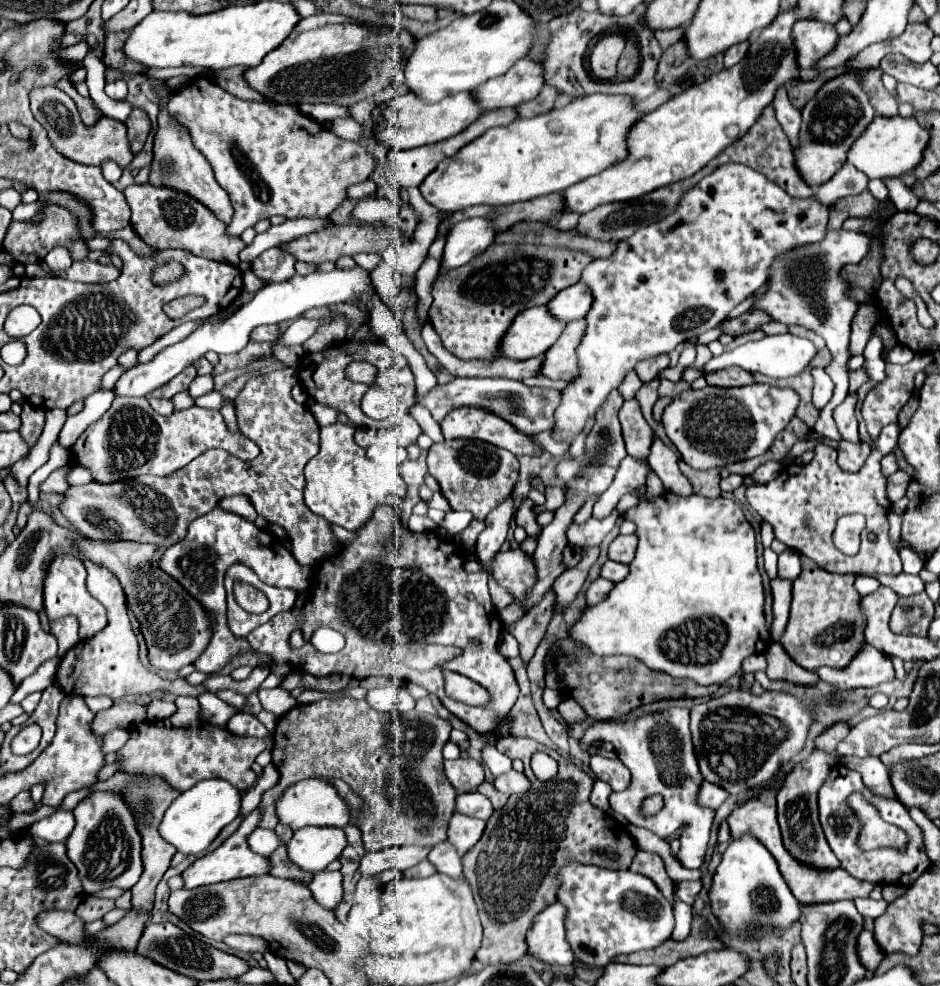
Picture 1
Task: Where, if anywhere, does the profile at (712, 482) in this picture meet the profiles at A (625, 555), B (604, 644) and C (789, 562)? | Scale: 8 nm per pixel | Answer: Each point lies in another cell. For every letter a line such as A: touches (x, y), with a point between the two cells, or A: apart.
A: apart
B: touches (703, 496)
C: apart

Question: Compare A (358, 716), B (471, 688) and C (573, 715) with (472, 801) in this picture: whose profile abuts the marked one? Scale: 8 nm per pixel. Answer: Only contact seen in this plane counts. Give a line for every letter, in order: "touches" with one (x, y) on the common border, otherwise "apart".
A: touches (455, 802)
B: apart
C: apart

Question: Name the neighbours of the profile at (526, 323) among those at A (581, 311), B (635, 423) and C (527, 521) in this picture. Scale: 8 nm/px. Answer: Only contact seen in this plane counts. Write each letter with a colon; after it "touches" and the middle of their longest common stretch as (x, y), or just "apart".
A: touches (555, 315)
B: apart
C: apart

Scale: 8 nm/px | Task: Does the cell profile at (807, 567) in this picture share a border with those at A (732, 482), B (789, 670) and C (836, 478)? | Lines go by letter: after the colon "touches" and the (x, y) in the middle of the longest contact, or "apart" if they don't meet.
A: apart
B: touches (792, 658)
C: touches (825, 569)

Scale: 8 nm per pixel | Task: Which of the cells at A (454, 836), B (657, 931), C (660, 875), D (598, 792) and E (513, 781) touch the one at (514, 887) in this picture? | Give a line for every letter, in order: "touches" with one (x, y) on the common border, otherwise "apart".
A: touches (477, 841)
B: touches (583, 864)
C: touches (633, 858)
D: touches (590, 800)
E: touches (524, 791)

